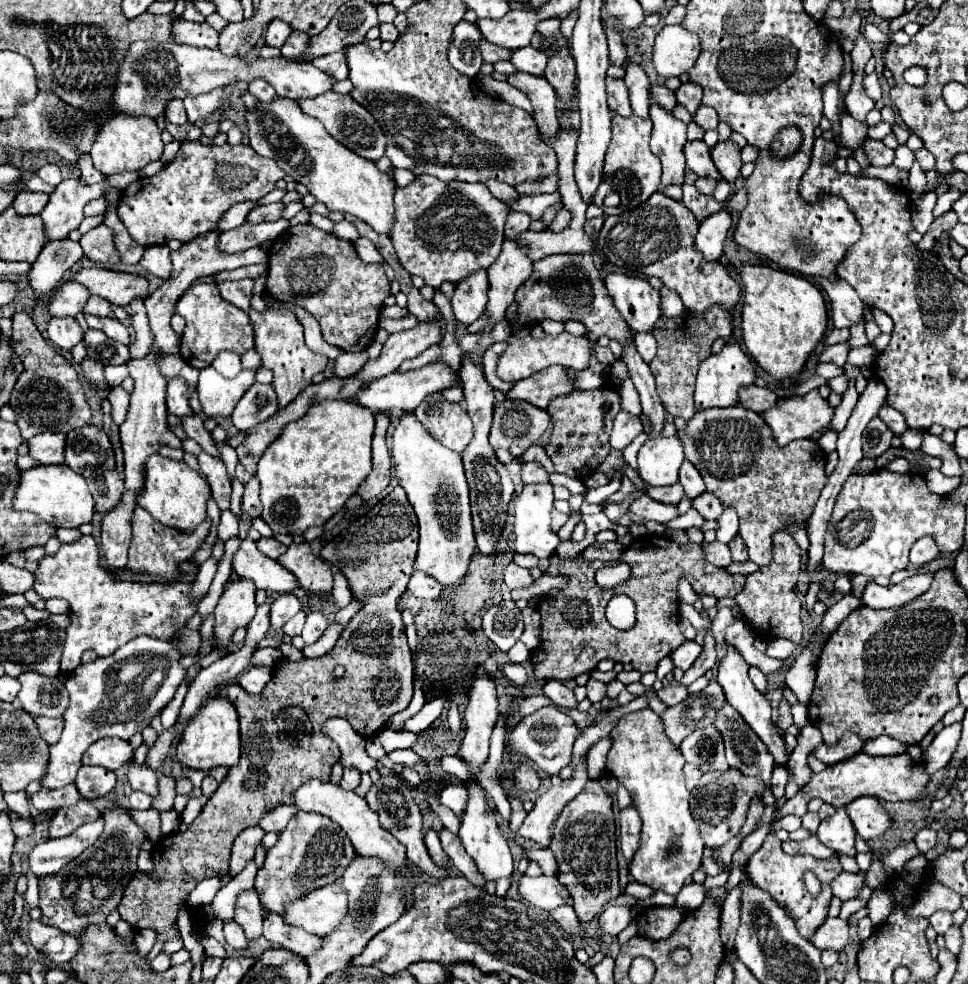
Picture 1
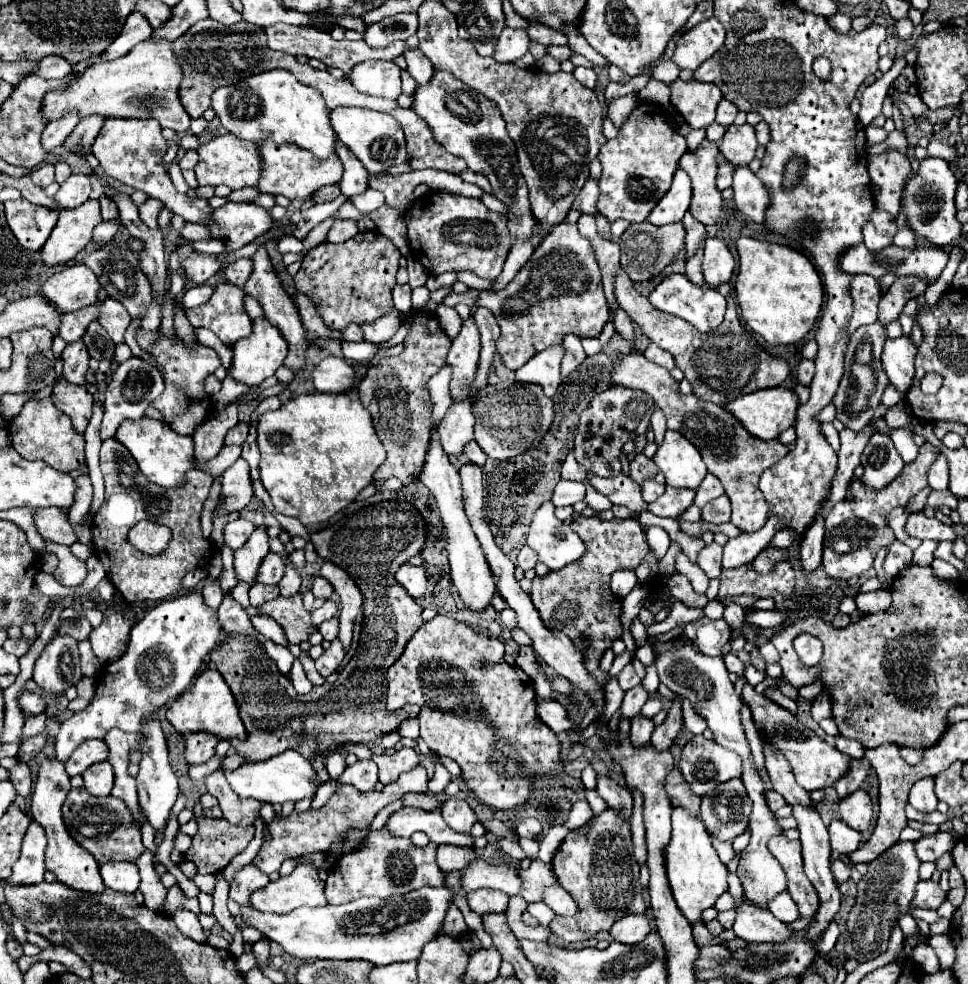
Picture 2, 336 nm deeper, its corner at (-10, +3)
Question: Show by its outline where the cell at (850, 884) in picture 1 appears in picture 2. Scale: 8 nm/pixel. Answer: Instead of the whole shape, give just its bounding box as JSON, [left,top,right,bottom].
[831,860,851,884]

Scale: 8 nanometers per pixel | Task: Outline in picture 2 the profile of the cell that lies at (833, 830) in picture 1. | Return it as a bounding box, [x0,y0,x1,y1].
[829,820,861,854]

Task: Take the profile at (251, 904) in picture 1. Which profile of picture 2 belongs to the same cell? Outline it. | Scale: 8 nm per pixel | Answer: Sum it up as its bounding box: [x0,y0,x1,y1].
[229,864,269,904]

